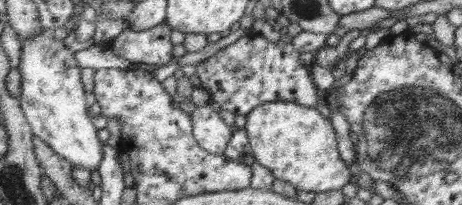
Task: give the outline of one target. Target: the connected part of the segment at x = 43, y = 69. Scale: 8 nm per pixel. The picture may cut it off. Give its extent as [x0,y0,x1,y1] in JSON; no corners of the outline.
[18,30,103,172]

